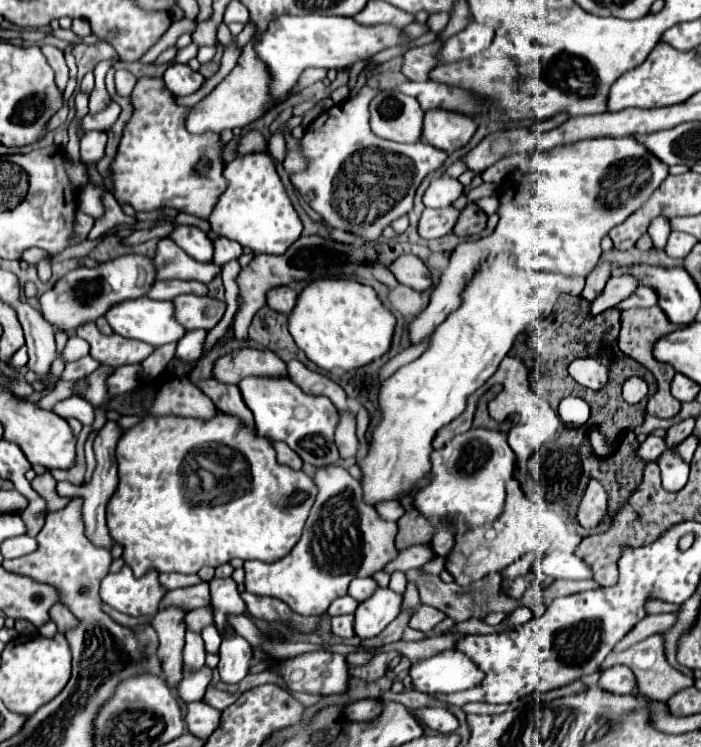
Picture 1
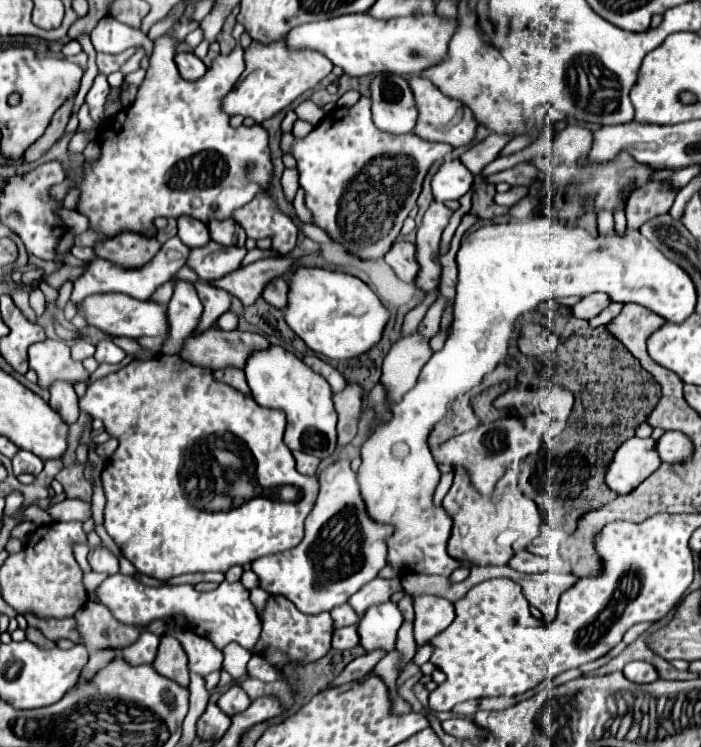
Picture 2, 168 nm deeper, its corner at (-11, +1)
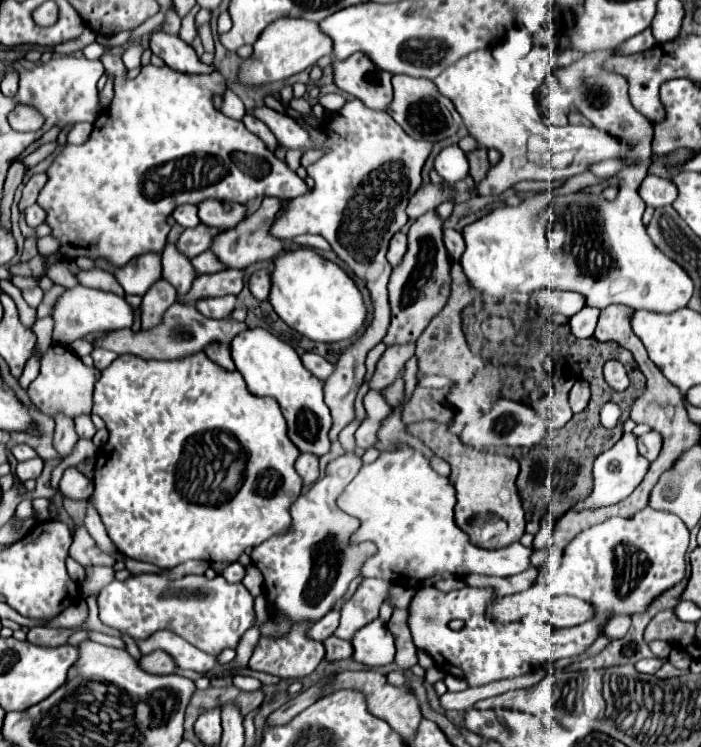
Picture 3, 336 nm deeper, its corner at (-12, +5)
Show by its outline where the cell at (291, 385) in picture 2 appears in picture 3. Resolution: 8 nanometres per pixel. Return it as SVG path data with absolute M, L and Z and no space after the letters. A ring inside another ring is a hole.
M262 327L244 329L242 333L238 333L238 337L234 337L230 343L230 353L236 369L242 373L248 385L248 391L260 397L274 397L278 401L288 423L290 441L302 453L312 453L318 457L328 453L328 429L332 427L332 417L330 409L324 403L324 383L304 369L298 353Z

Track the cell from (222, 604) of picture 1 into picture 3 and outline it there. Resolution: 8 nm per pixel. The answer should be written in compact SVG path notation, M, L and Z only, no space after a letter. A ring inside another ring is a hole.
M140 573L128 577L126 581L114 579L100 591L98 609L100 609L100 621L104 625L118 629L124 635L130 635L132 639L146 639L160 629L168 629L210 655L218 655L224 649L236 649L242 635L256 623L254 597L250 595L250 591L242 583L228 583L222 575L206 579L204 575L168 577L166 573Z

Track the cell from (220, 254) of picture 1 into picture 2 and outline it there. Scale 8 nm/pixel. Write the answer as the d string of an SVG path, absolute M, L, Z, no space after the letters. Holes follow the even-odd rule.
M223 219L223 221L211 221L207 223L211 239L215 239L215 243L225 245L225 247L245 247L245 233L243 227L237 221L231 219Z

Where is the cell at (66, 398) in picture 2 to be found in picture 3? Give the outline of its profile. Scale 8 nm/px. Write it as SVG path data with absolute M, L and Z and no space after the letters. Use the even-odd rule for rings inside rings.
M56 417L56 429L54 429L54 449L60 453L60 457L68 457L76 447L78 435L74 431L74 421L70 417Z

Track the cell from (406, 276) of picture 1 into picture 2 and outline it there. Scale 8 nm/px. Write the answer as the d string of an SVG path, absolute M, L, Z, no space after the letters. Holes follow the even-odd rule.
M399 241L395 243L389 253L385 255L387 265L391 265L391 269L397 273L399 279L403 279L405 283L415 283L417 273L419 273L419 263L417 263L417 247L409 241Z

